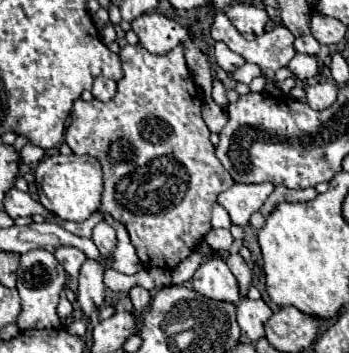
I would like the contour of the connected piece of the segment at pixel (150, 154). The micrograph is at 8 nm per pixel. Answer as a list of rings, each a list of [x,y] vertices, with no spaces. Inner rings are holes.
[[[127,45],[119,51],[119,59],[121,59],[121,65],[123,65],[123,79],[119,81],[119,89],[117,89],[117,95],[107,101],[107,103],[101,103],[97,99],[93,101],[83,101],[83,99],[77,99],[75,105],[73,105],[73,113],[71,113],[71,125],[67,127],[65,131],[65,143],[73,149],[75,155],[91,155],[95,159],[99,159],[101,167],[103,167],[103,195],[101,195],[101,209],[111,213],[117,221],[121,221],[127,231],[129,231],[129,237],[131,237],[131,243],[137,251],[137,257],[141,259],[141,263],[145,267],[161,267],[161,269],[175,269],[185,257],[189,257],[189,253],[201,243],[203,235],[211,229],[211,209],[213,209],[213,203],[217,199],[217,195],[225,189],[229,189],[235,181],[231,179],[231,175],[225,171],[225,167],[221,165],[221,161],[215,157],[215,147],[213,143],[209,141],[209,127],[205,125],[205,121],[201,119],[201,103],[199,99],[191,97],[189,93],[191,91],[197,91],[195,83],[193,83],[193,77],[185,65],[185,57],[183,57],[183,47],[177,45],[175,49],[171,49],[169,53],[165,55],[153,55],[149,53],[143,45]]]

